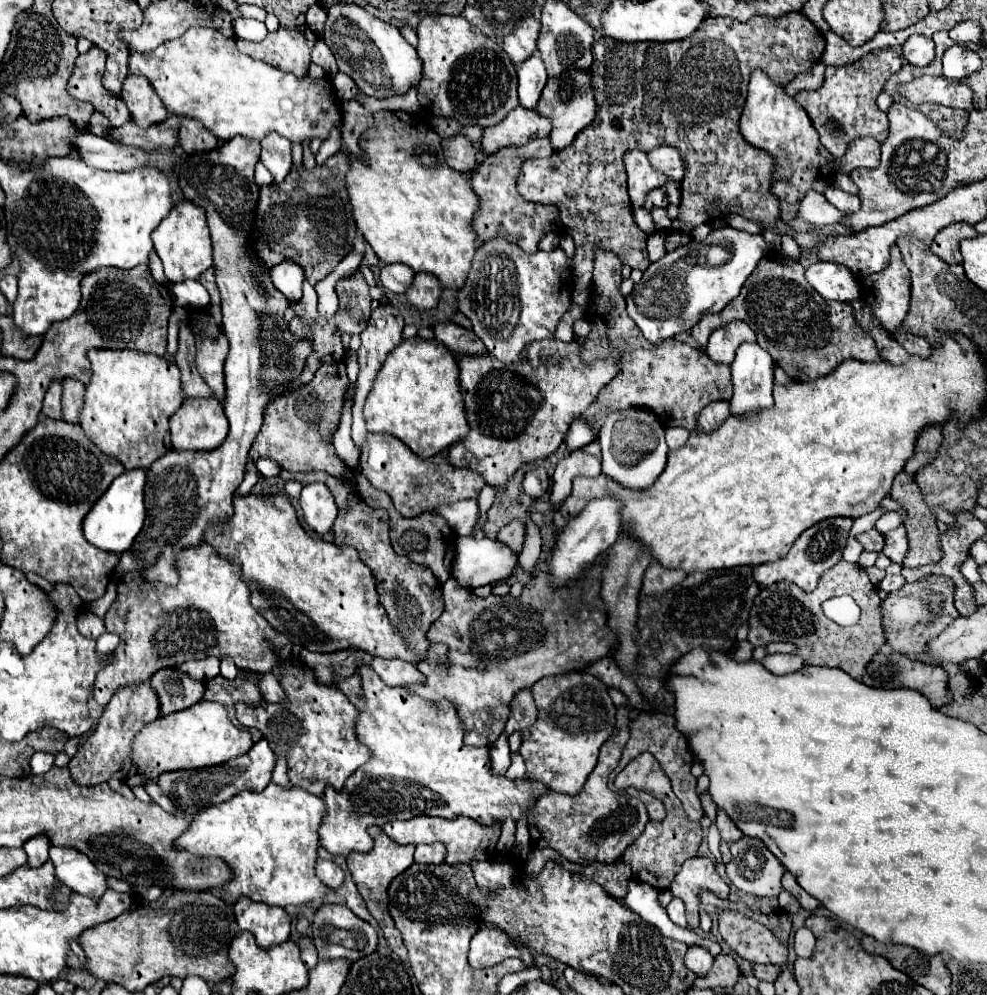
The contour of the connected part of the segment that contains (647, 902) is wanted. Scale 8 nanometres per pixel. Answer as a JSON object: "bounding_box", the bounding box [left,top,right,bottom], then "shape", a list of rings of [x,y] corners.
{"bounding_box":[620,879,721,955],"shape":[[[632,879],[628,883],[628,891],[626,895],[620,899],[628,909],[632,909],[634,913],[638,913],[640,917],[644,917],[648,923],[654,923],[662,935],[666,937],[672,937],[672,939],[678,939],[682,943],[690,943],[690,945],[700,945],[704,949],[708,949],[712,955],[718,955],[721,953],[721,947],[708,939],[708,937],[702,937],[702,935],[696,935],[692,929],[682,929],[678,925],[674,925],[670,919],[668,919],[668,913],[666,909],[660,905],[658,901],[658,891],[638,879]]]}

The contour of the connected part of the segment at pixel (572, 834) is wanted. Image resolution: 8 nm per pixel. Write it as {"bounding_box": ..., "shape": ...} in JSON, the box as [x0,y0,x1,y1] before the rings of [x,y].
{"bounding_box":[528,705,648,863],"shape":[[[620,705],[616,711],[614,733],[602,745],[596,769],[588,775],[584,789],[576,797],[548,791],[542,799],[538,799],[534,813],[528,817],[528,829],[534,843],[542,839],[542,845],[556,849],[562,857],[574,863],[586,863],[586,861],[610,863],[610,861],[618,861],[624,849],[642,835],[642,829],[648,823],[646,807],[640,805],[636,797],[608,789],[608,777],[618,767],[622,749],[630,739],[628,725],[630,725],[630,709],[626,705]]]}

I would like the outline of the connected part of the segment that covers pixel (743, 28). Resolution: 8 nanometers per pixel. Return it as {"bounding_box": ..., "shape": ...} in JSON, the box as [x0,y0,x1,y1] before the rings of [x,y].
{"bounding_box":[516,13,826,289],"shape":[[[788,13],[782,17],[752,17],[748,23],[734,21],[730,17],[704,19],[700,29],[690,37],[672,43],[616,43],[610,39],[594,41],[594,63],[592,63],[592,89],[598,101],[598,113],[592,125],[582,129],[572,145],[556,151],[548,159],[530,159],[522,165],[516,189],[530,203],[550,203],[560,209],[560,219],[566,233],[574,237],[576,257],[574,257],[574,285],[584,289],[592,279],[592,263],[596,245],[614,251],[622,263],[632,269],[646,271],[650,260],[646,253],[648,235],[638,229],[632,219],[632,207],[626,189],[626,171],[622,155],[628,149],[650,151],[660,145],[678,147],[688,163],[688,171],[680,181],[682,201],[680,219],[694,229],[700,223],[710,223],[724,215],[738,213],[746,219],[764,225],[762,235],[766,237],[770,249],[780,251],[780,235],[776,233],[776,221],[780,219],[780,199],[770,191],[774,183],[774,157],[770,153],[750,145],[738,127],[740,111],[746,101],[746,89],[752,69],[762,69],[766,73],[776,73],[776,83],[786,85],[798,73],[808,71],[824,53],[826,41],[822,33],[812,25],[802,13]]]}

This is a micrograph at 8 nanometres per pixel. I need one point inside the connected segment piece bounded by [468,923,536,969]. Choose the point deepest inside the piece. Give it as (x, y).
(489, 946)

